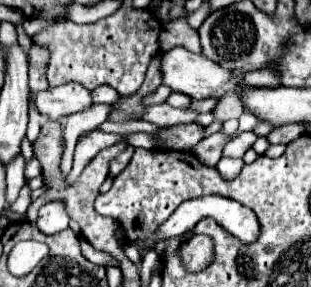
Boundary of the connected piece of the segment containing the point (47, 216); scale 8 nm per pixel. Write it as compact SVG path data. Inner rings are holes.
M47 202L45 206L41 206L39 210L39 220L37 226L43 234L57 234L65 228L69 228L69 214L65 208L65 202Z

